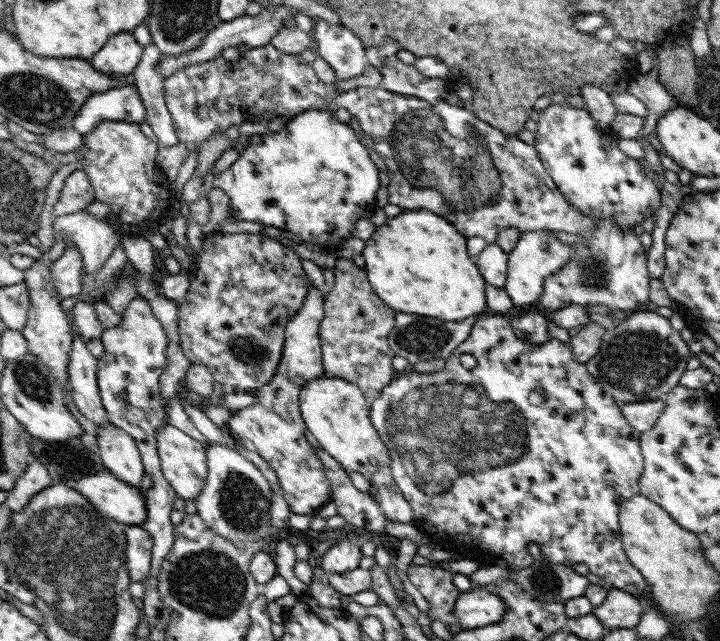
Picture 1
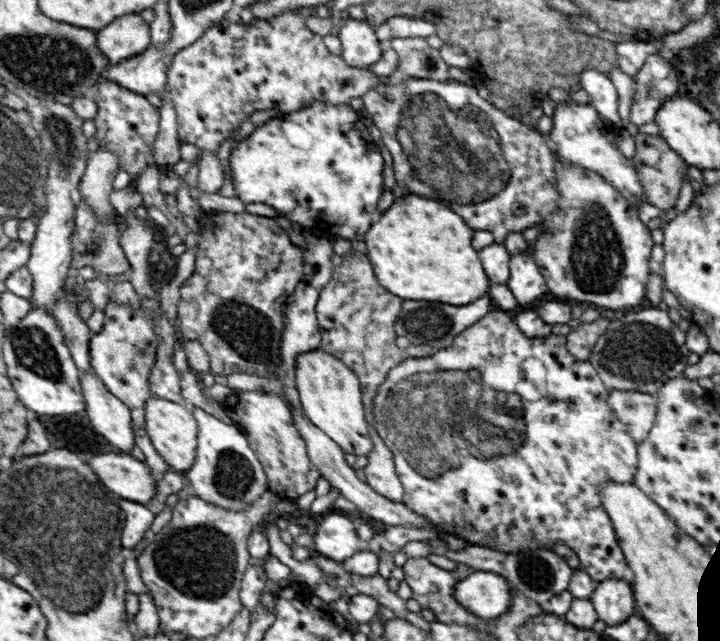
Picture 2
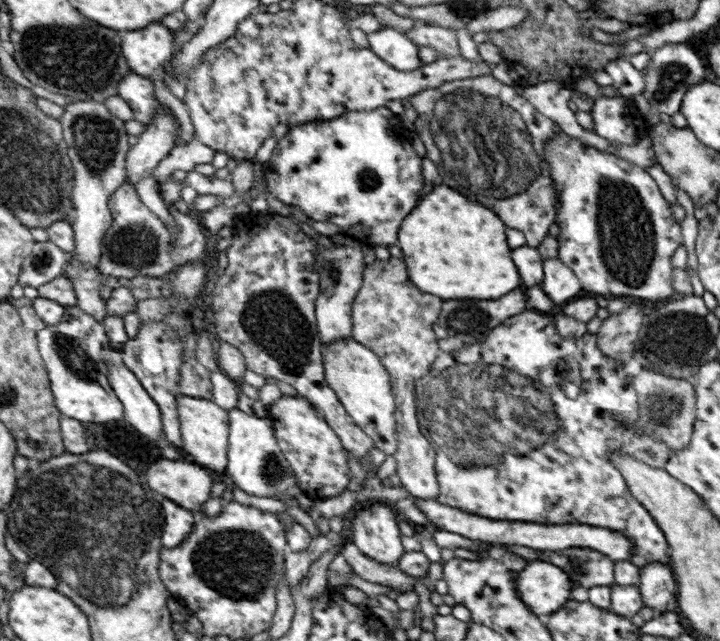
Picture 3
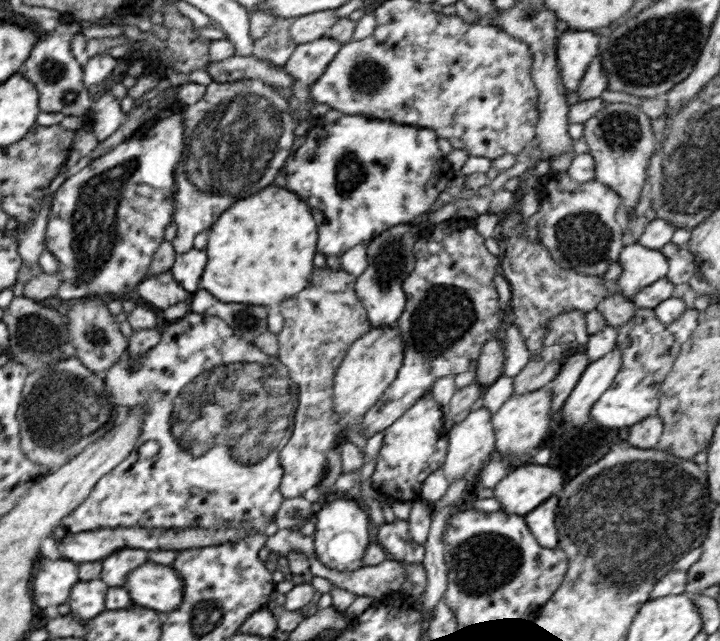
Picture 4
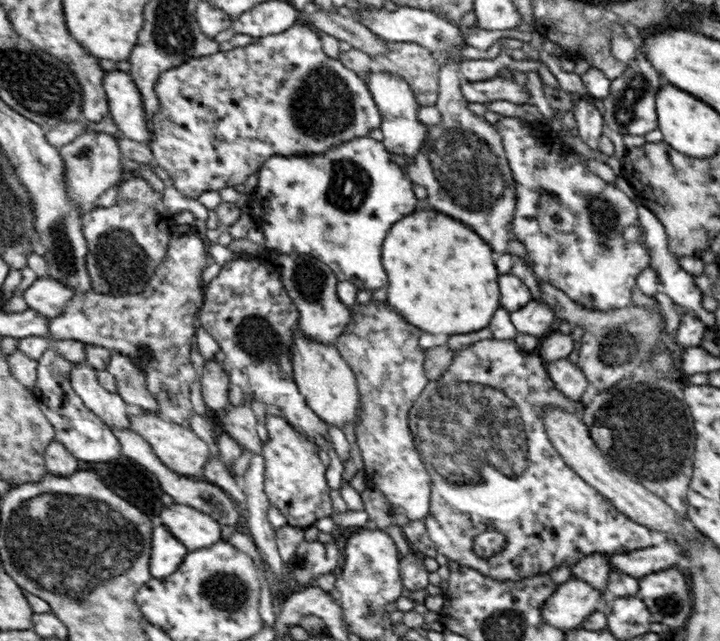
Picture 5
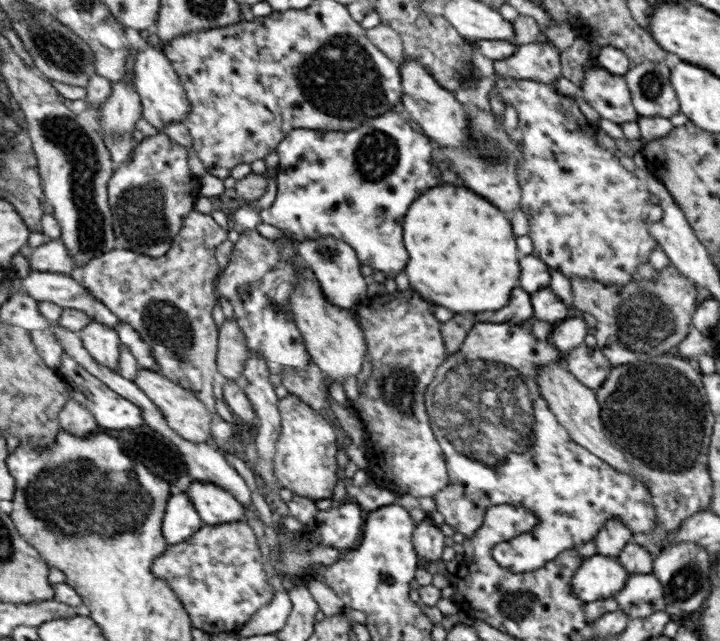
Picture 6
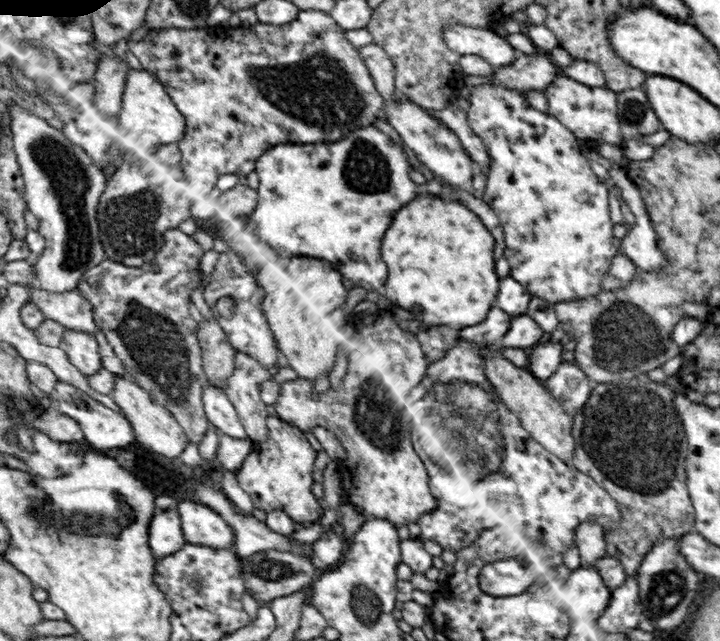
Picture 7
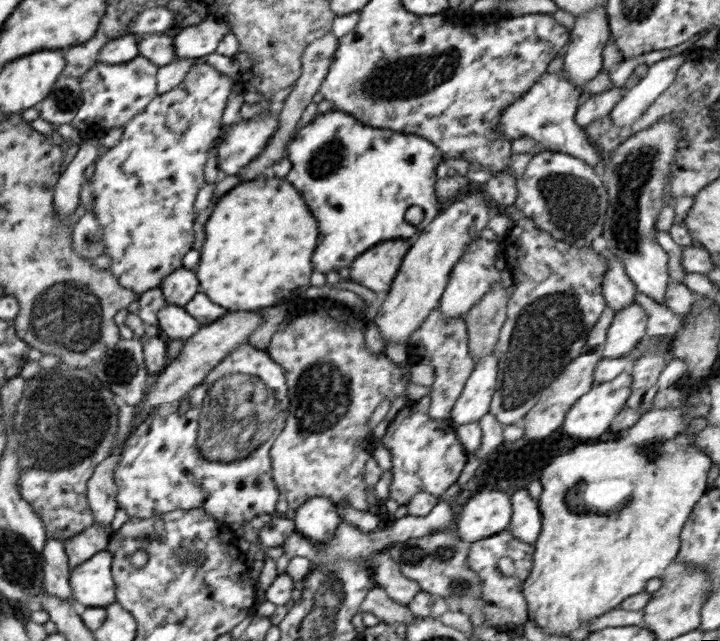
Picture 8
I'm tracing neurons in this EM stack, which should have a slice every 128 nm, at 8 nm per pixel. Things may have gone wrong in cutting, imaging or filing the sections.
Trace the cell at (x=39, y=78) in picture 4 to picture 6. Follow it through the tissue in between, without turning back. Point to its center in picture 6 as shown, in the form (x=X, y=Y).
(x=648, y=84)

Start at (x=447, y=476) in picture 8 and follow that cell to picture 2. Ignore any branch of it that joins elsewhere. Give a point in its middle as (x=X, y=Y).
(x=265, y=418)

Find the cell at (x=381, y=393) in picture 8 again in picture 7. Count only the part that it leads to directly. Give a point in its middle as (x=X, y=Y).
(x=371, y=413)

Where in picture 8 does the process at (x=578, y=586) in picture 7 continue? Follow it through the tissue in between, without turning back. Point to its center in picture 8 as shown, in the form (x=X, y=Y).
(x=91, y=584)

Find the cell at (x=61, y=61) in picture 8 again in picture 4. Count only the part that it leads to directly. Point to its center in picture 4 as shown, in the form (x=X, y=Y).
(x=8, y=112)

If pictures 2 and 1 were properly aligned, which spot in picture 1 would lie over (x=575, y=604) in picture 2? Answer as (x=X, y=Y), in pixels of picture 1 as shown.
(x=588, y=612)

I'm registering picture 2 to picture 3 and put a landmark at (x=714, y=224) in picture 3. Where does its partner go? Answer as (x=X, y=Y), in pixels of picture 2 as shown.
(x=683, y=234)

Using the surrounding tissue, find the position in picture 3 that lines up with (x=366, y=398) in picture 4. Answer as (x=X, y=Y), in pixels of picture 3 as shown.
(x=353, y=398)

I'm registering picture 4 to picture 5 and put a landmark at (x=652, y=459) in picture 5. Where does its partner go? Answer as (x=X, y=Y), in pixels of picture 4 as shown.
(x=53, y=441)

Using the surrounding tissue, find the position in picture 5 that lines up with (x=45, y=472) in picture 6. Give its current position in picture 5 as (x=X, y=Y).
(x=32, y=507)

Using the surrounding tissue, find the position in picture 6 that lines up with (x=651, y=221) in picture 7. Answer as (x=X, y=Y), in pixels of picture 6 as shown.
(x=672, y=202)

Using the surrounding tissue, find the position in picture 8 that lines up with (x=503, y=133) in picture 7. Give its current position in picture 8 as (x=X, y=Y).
(x=197, y=117)

